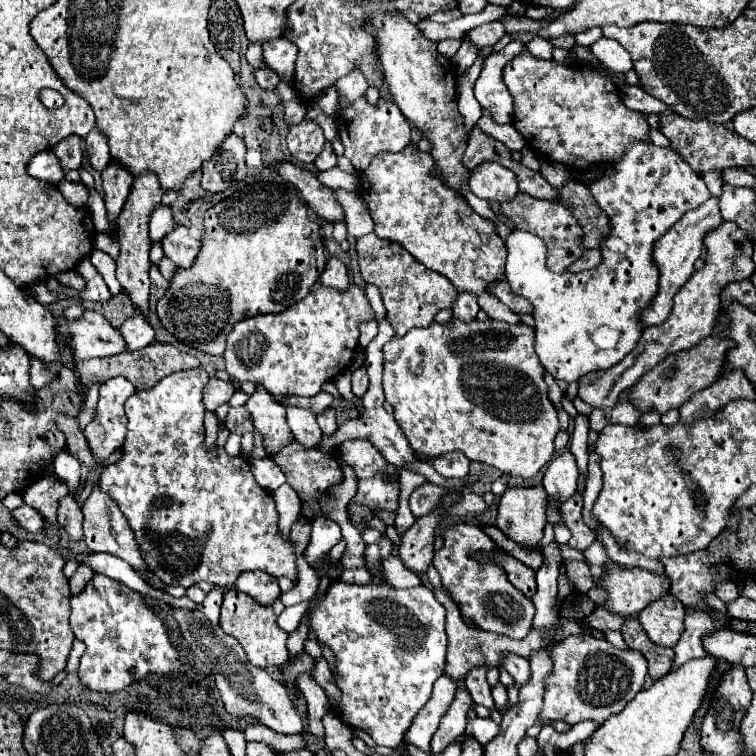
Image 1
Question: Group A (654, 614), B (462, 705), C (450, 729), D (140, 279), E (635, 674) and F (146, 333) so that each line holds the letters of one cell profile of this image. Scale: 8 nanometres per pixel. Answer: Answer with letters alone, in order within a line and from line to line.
A
B C
D
E
F

